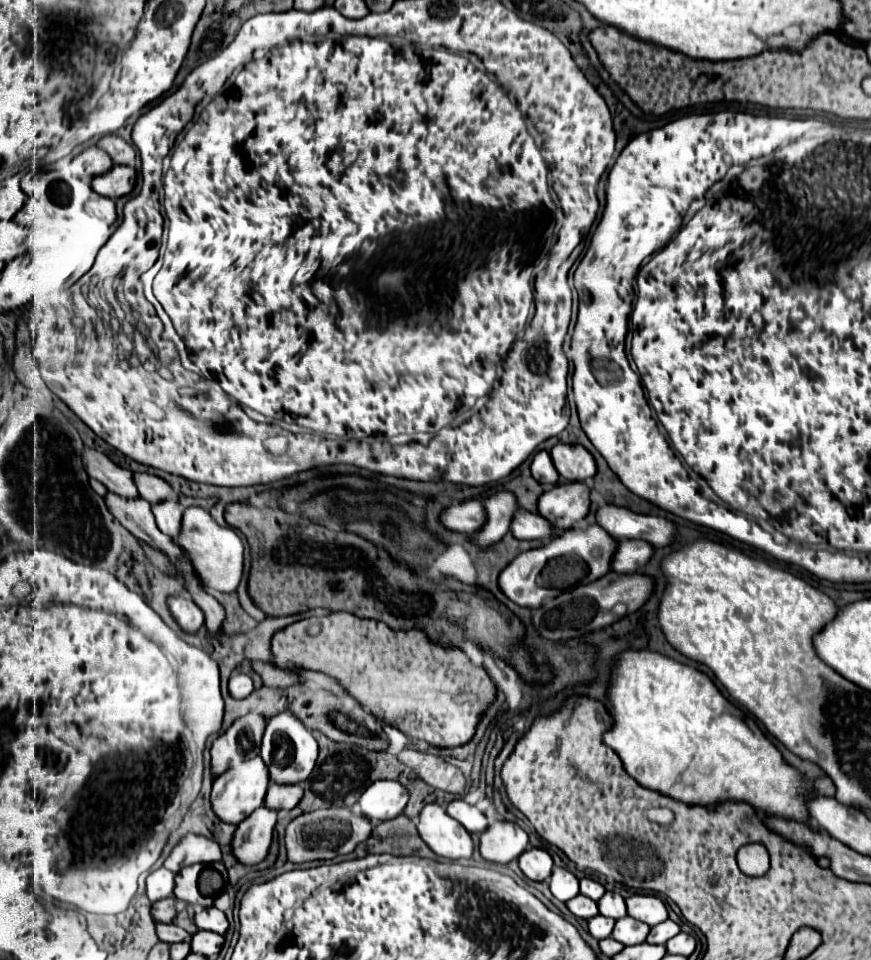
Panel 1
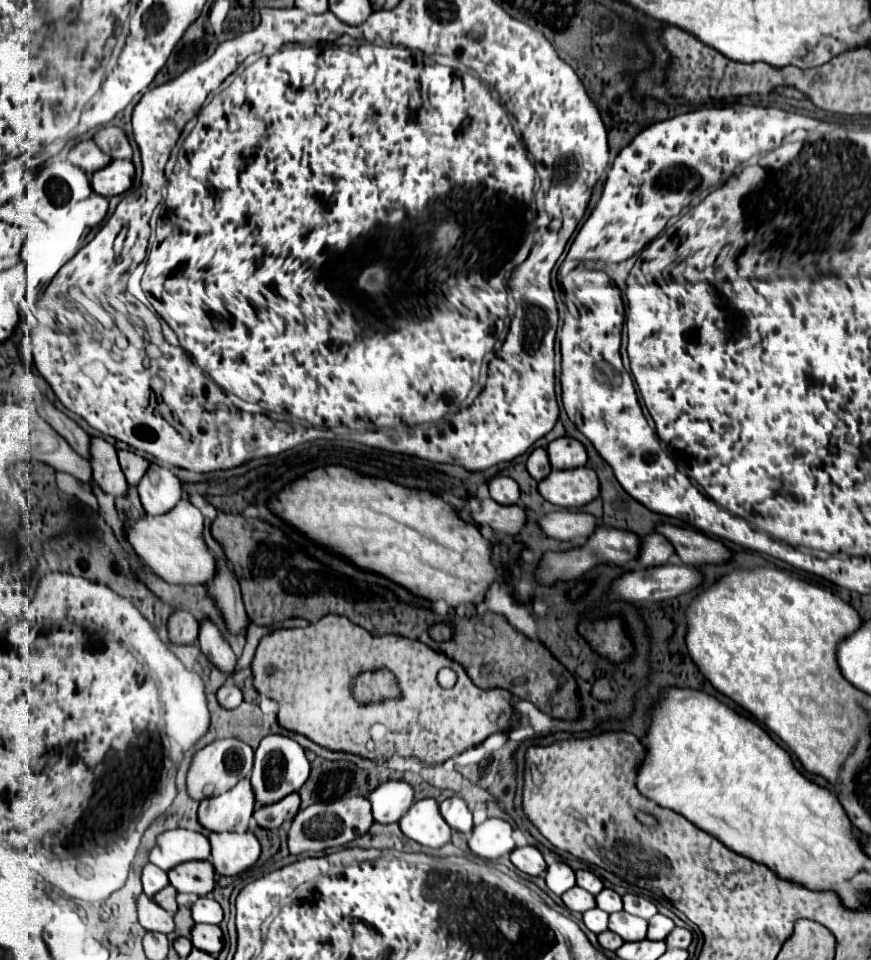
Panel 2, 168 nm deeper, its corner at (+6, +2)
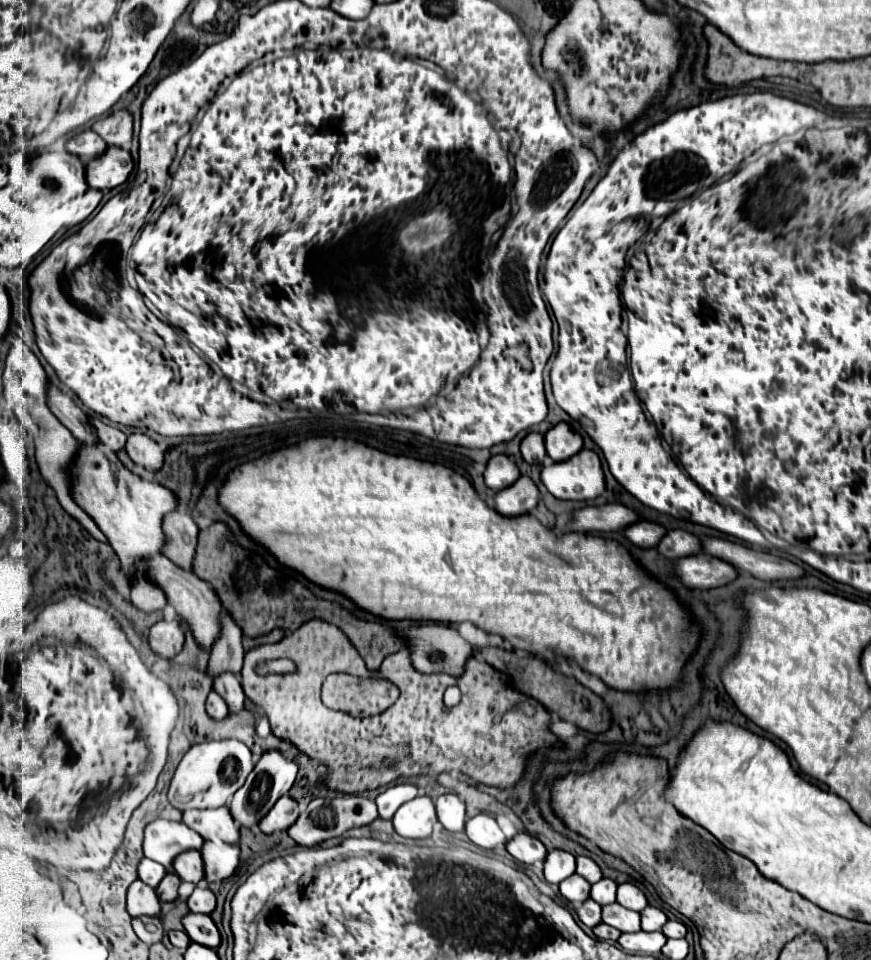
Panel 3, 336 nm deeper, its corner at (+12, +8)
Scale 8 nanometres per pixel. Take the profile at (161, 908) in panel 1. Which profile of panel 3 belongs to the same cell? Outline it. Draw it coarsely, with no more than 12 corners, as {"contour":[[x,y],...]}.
{"contour":[[167,873],[157,885],[161,901],[175,901],[181,879]]}

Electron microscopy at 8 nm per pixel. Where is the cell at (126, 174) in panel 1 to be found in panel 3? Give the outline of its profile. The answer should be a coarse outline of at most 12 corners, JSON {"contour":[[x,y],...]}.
{"contour":[[109,147],[87,165],[93,189],[113,189],[133,171],[129,151]]}

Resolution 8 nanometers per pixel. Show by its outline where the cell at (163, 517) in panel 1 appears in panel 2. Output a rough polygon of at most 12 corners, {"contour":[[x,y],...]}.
{"contour":[[151,463],[137,489],[149,515],[167,513],[183,497],[181,481]]}

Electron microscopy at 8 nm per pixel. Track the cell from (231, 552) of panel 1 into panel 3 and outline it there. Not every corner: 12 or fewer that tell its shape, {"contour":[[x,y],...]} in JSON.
{"contour":[[81,445],[73,497],[119,555],[131,601],[167,605],[137,563],[163,555],[177,495]]}

